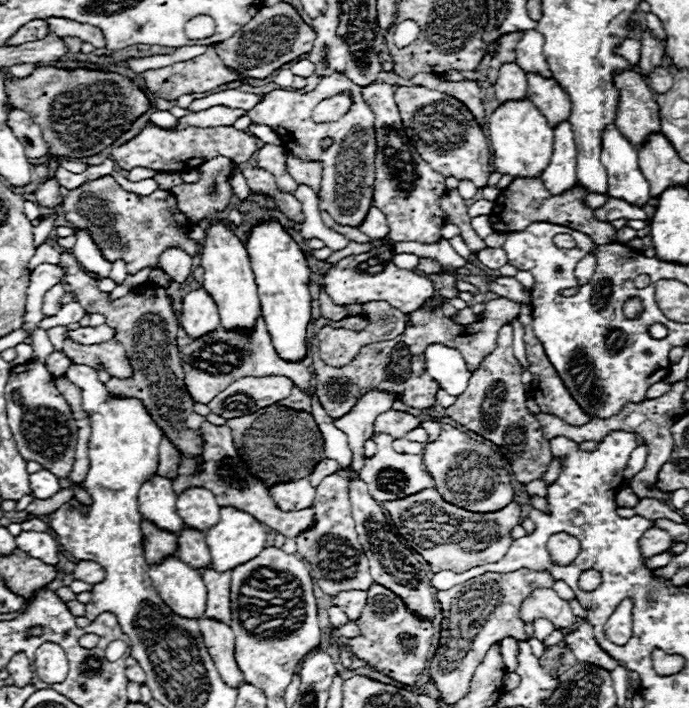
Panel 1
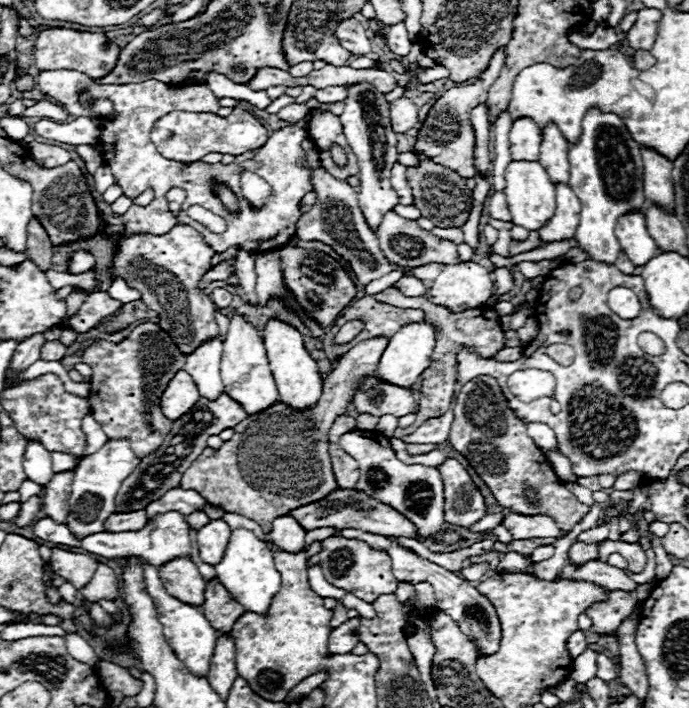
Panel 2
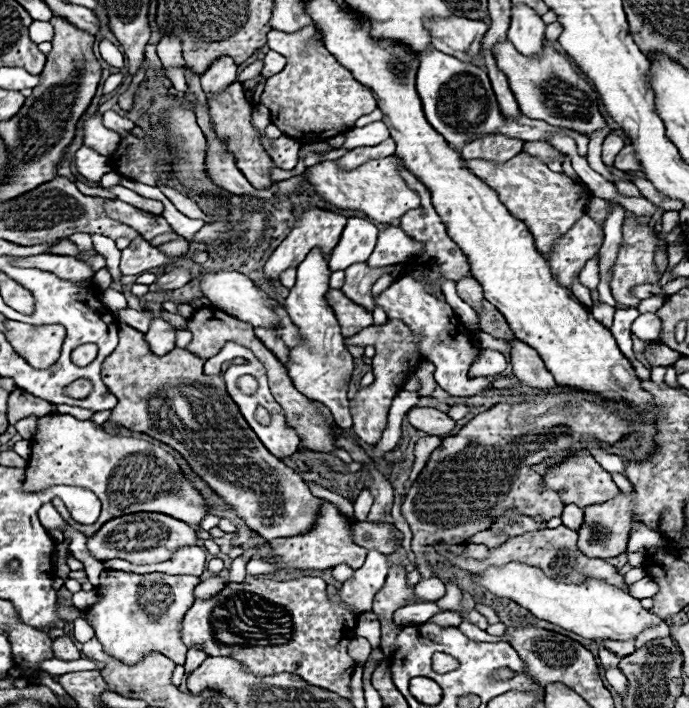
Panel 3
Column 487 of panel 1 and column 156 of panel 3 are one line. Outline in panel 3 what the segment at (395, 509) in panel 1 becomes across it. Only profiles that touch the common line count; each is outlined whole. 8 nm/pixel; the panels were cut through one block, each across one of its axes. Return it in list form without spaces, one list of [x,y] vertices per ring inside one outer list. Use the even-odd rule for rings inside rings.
[[[136,512],[136,514],[112,518],[108,520],[108,524],[104,524],[96,534],[88,536],[86,540],[86,548],[96,560],[104,562],[110,558],[122,558],[132,564],[158,564],[168,560],[168,556],[172,556],[176,548],[196,546],[196,544],[198,544],[198,536],[192,526],[158,512]]]

